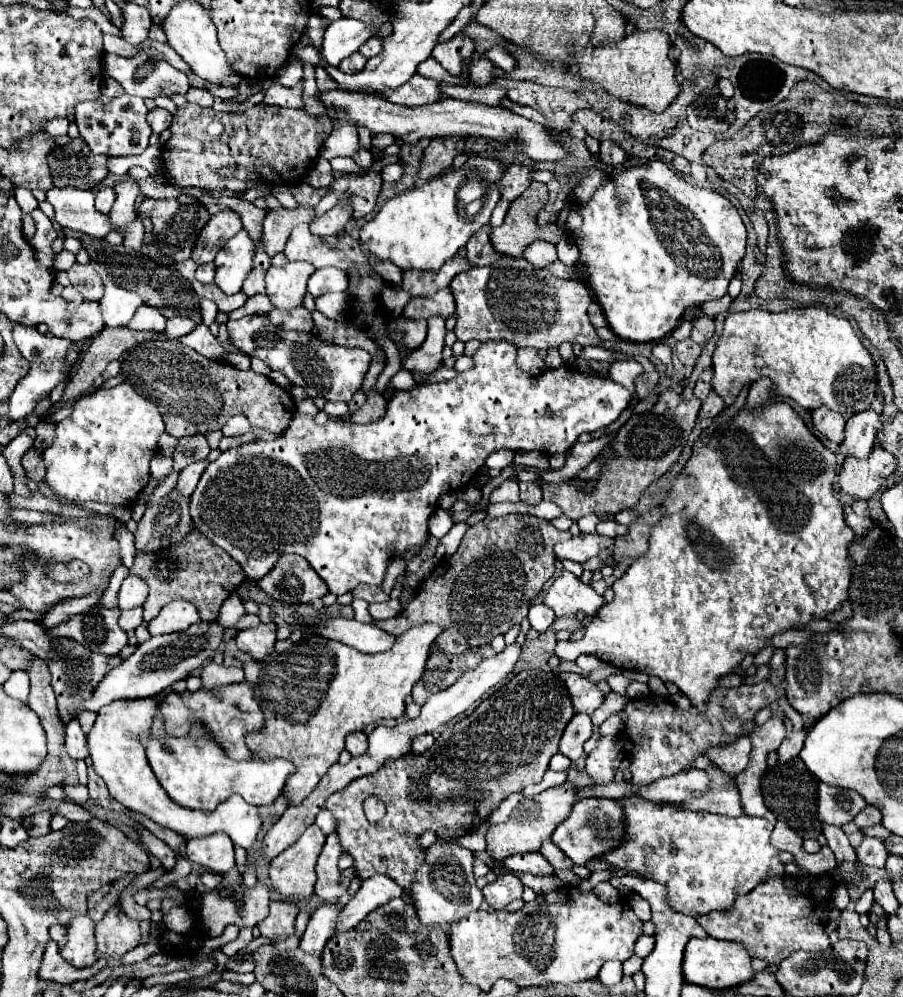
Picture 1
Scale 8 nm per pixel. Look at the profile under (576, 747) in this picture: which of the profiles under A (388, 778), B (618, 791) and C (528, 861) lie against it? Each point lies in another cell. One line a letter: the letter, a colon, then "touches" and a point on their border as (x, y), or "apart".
A: touches (564, 730)
B: apart
C: apart

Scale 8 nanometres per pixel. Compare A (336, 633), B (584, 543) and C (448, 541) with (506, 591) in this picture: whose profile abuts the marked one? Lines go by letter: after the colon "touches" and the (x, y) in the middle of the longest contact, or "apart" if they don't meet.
A: touches (385, 630)
B: touches (556, 544)
C: touches (458, 546)

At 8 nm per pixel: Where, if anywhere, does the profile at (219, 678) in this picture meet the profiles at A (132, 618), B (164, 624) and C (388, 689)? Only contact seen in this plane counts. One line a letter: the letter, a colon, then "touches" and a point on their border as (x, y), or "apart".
A: apart
B: apart
C: touches (244, 673)

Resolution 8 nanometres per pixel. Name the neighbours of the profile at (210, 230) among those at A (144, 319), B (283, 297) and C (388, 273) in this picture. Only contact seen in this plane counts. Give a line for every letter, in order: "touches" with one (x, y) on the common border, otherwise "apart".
A: apart
B: apart
C: apart

